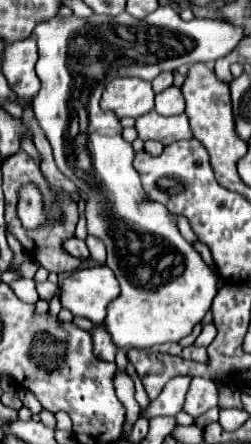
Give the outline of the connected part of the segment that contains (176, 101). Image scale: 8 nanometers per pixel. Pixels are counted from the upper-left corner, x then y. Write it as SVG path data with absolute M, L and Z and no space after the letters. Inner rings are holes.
M169 87L163 93L155 95L155 111L159 115L171 117L171 115L181 115L185 111L185 101L181 97L179 87Z

